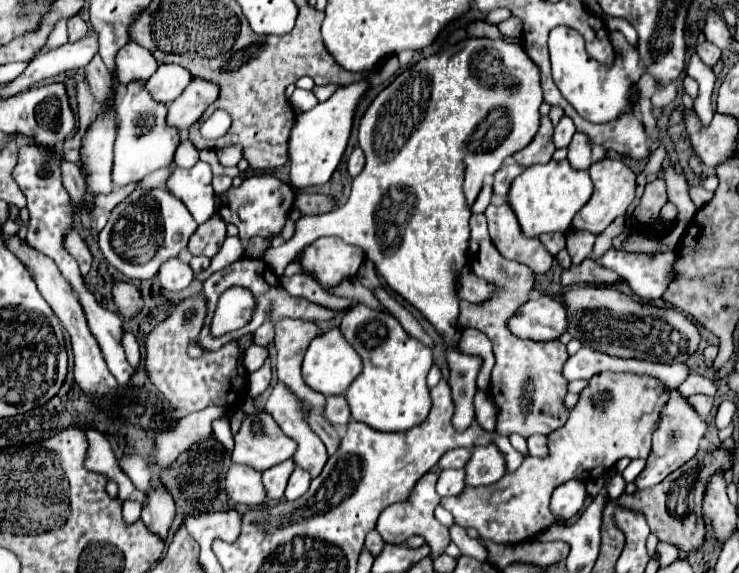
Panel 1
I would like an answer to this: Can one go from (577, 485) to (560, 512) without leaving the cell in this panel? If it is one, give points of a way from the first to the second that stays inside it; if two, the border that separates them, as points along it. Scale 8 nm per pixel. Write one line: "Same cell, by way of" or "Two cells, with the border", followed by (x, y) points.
Same cell, by way of (565, 512)

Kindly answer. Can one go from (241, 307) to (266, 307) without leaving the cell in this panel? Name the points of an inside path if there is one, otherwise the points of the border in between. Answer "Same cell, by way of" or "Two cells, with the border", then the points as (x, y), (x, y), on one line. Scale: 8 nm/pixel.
Two cells, with the border (217, 304), (221, 294), (231, 288), (231, 286), (244, 286), (253, 293), (256, 308), (252, 320), (240, 330), (231, 332)

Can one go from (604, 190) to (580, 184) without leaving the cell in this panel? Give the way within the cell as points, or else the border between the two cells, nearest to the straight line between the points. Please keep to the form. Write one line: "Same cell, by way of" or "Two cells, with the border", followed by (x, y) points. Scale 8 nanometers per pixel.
Two cells, with the border (572, 229), (575, 214), (589, 202), (593, 195), (594, 184), (589, 171)

